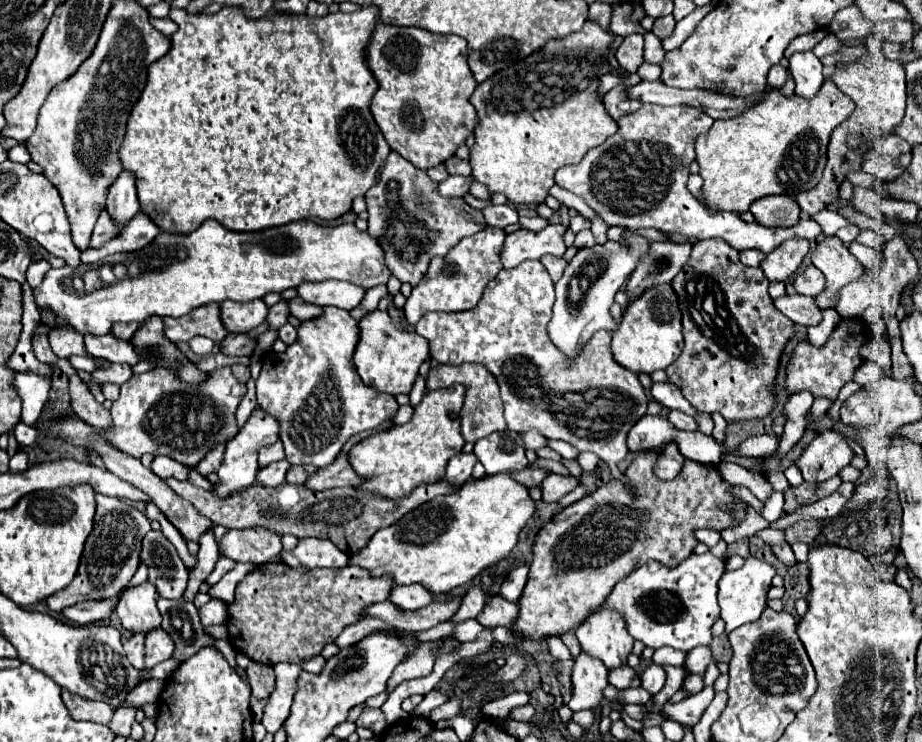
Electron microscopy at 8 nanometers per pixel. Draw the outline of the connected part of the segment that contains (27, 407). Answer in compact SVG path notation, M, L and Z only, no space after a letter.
M18 373L14 385L22 399L22 423L34 425L48 401L52 379L36 373Z

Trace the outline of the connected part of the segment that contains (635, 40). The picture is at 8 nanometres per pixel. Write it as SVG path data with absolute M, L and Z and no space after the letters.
M642 35L624 37L622 45L618 47L616 59L622 69L626 69L628 73L636 73L644 61L644 37Z

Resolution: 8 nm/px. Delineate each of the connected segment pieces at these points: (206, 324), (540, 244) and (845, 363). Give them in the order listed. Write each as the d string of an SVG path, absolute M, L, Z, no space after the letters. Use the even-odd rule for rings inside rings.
M208 305L204 309L194 309L184 317L164 317L164 337L172 343L190 341L196 335L204 335L220 343L228 331L220 319L220 305Z
M548 225L542 231L518 229L506 237L502 249L502 265L504 269L514 269L526 259L540 259L542 255L550 253L554 257L562 257L566 251L564 245L564 225Z
M842 321L830 335L828 343L822 349L816 349L812 343L800 343L792 355L792 361L786 369L786 387L790 393L798 393L808 389L814 397L828 397L836 401L840 389L852 381L856 367L862 363L858 349L862 347L862 337L858 337L856 321ZM852 327L852 329L850 329ZM854 335L854 339L852 339Z

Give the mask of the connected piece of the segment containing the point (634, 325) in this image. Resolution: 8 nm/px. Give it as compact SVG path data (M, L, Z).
M658 285L656 289L648 289L636 303L624 309L622 321L612 335L612 357L616 363L624 365L624 369L632 373L652 373L658 369L666 369L676 357L682 353L682 315L676 303L676 293L672 293L672 285Z

